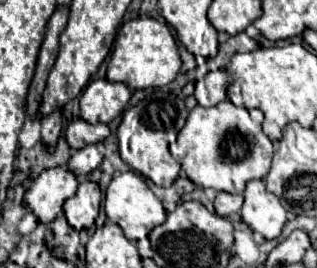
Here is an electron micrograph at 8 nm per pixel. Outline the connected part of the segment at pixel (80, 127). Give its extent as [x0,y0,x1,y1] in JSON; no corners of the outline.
[64,118,110,150]

